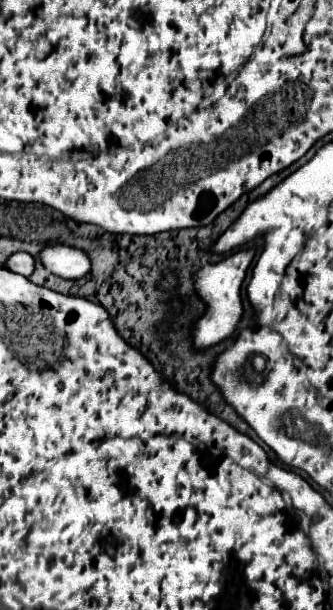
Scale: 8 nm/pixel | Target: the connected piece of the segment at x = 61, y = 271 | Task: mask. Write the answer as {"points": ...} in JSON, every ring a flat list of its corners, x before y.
{"points":[[66,245,44,249,40,259,50,273,64,279,82,279,90,273,90,267,92,267,88,253,84,253,82,249,66,247]]}

